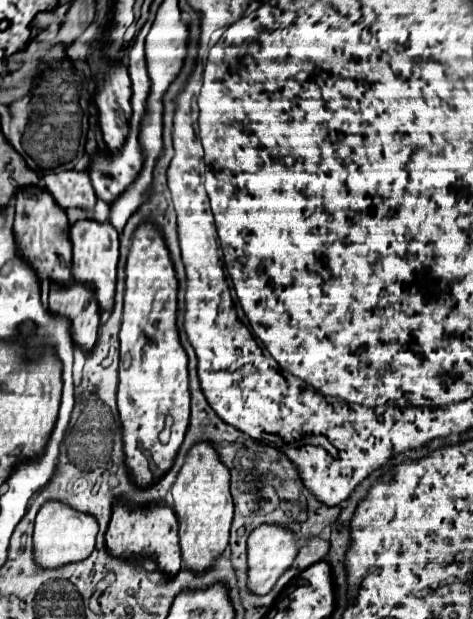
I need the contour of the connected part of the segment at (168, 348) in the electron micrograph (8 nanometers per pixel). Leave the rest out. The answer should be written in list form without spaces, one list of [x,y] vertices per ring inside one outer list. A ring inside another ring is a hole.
[[[142,222],[130,244],[128,262],[126,262],[126,290],[124,290],[124,316],[120,330],[120,384],[118,384],[118,412],[122,422],[124,436],[124,454],[126,466],[136,484],[148,486],[166,474],[172,466],[172,460],[184,440],[188,418],[190,418],[190,390],[188,390],[188,356],[180,344],[178,326],[176,326],[176,308],[178,308],[178,278],[174,264],[170,260],[168,246],[162,232],[152,222]],[[166,418],[172,418],[172,436],[168,444],[158,440],[158,434],[166,426]]]

